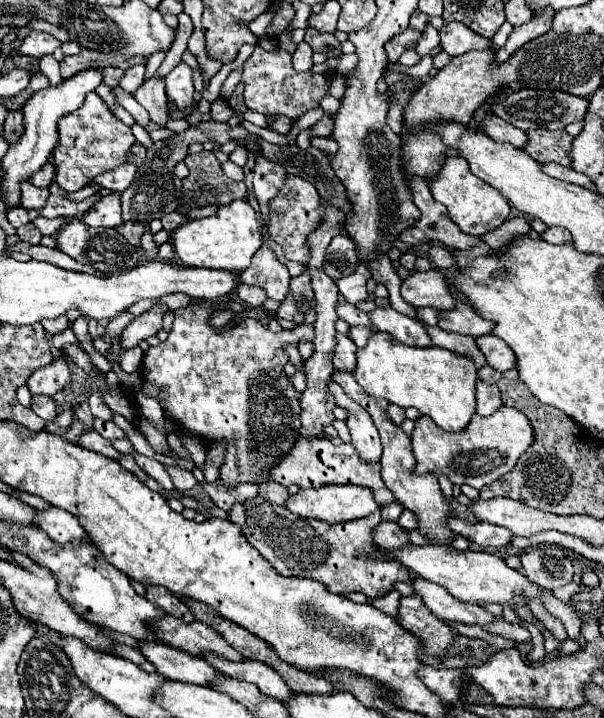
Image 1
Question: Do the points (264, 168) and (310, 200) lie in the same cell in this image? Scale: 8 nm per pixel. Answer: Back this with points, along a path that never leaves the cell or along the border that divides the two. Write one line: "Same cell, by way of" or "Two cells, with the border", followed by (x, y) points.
Two cells, with the border (266, 229), (269, 221), (268, 205), (284, 186), (284, 179), (287, 174)

